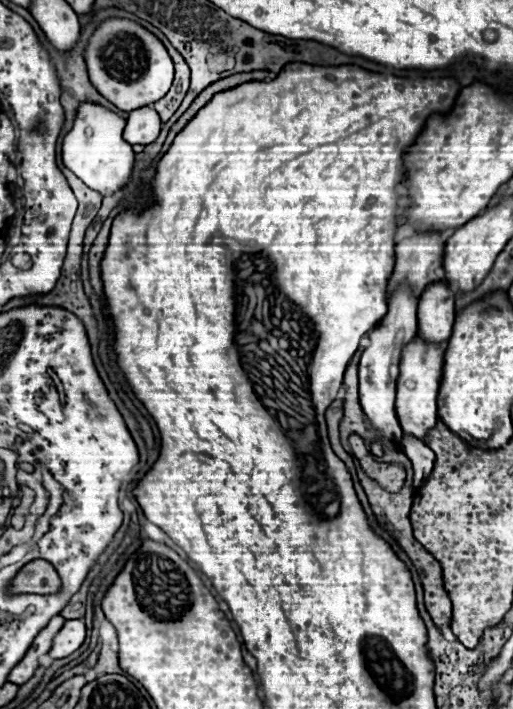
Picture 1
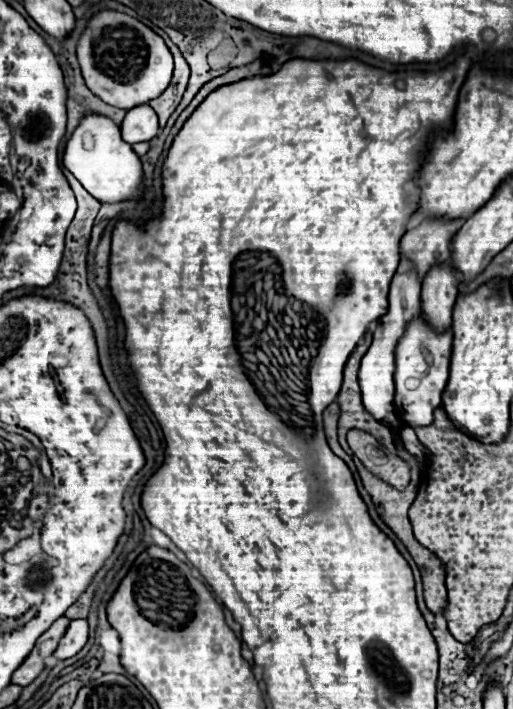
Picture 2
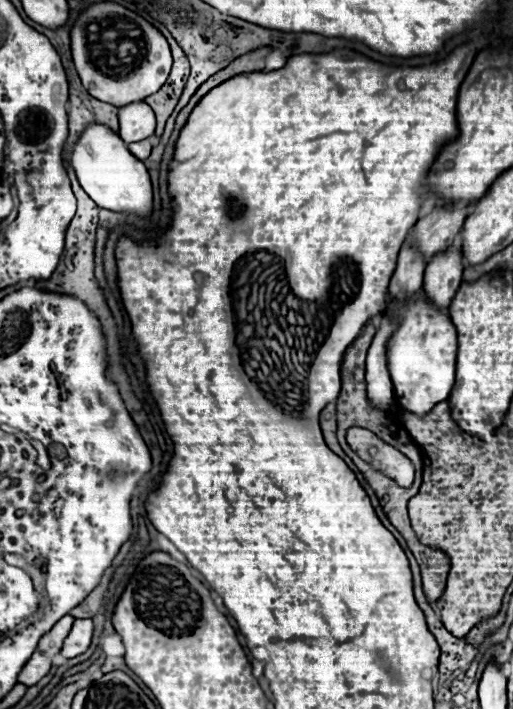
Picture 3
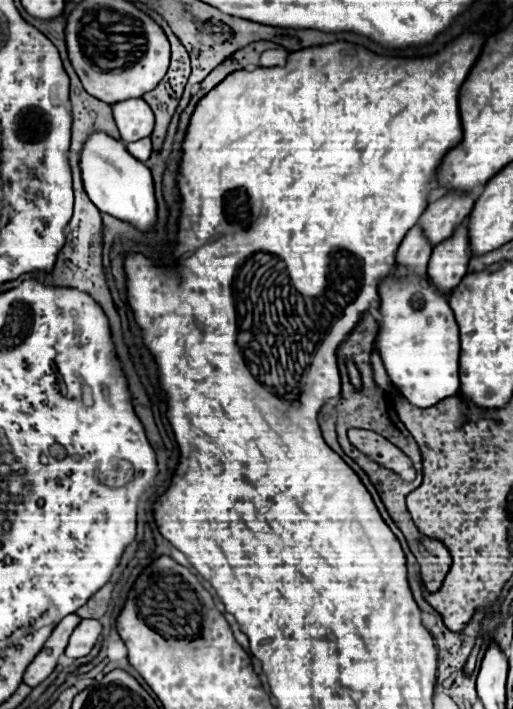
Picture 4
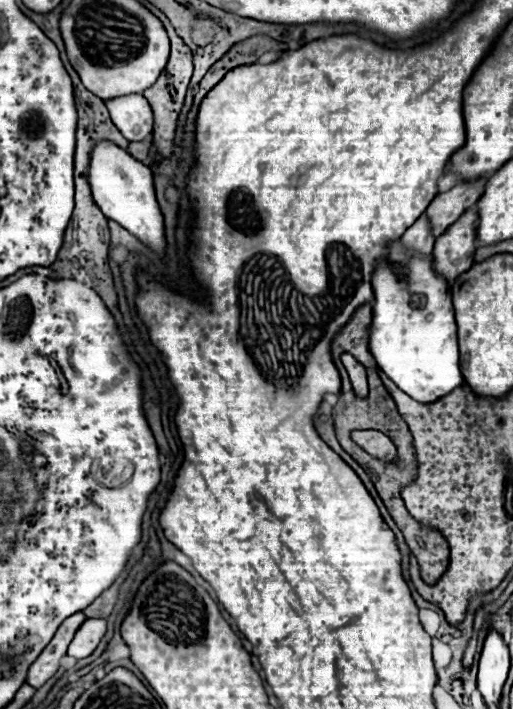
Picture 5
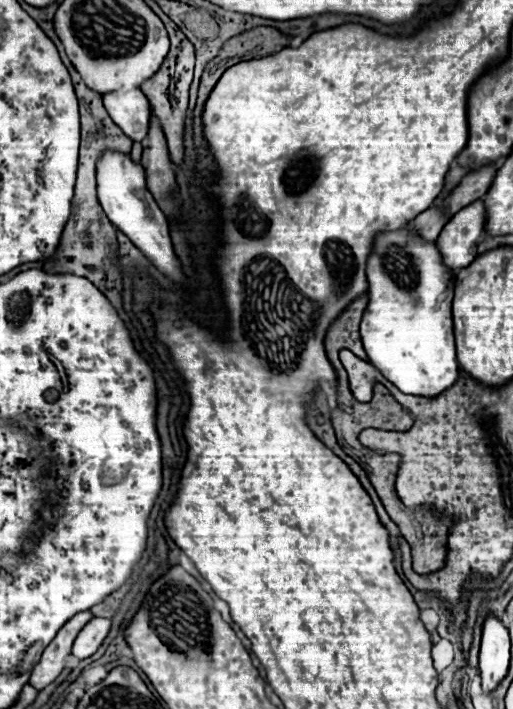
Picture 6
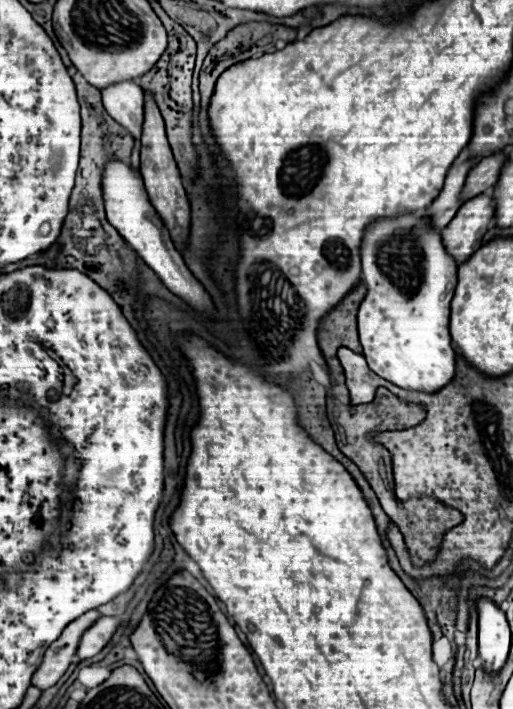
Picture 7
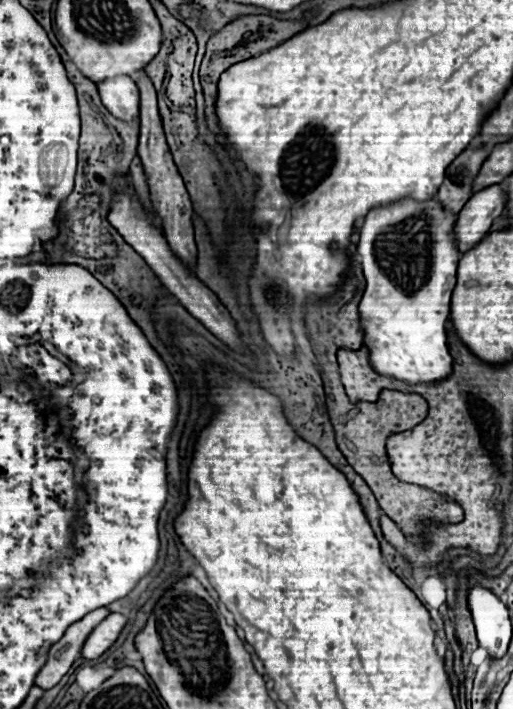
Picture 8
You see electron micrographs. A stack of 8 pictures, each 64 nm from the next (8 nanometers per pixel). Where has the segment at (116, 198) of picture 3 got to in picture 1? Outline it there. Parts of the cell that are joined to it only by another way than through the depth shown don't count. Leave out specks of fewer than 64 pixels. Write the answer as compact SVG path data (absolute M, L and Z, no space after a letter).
M78 102L78 112L70 132L62 140L62 160L64 164L92 190L98 190L102 196L120 190L134 166L134 152L128 142L122 140L122 130L126 118L118 112L112 112L104 106L94 106L94 102Z

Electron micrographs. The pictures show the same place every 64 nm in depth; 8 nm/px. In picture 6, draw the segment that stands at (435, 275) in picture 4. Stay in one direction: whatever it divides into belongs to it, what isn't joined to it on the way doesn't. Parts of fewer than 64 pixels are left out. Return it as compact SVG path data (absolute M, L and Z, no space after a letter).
M480 200L460 210L460 214L456 214L452 222L448 222L440 232L436 246L444 258L444 264L454 272L470 266L472 260L476 258L474 248L478 240L482 240L482 234L484 234L484 204Z

